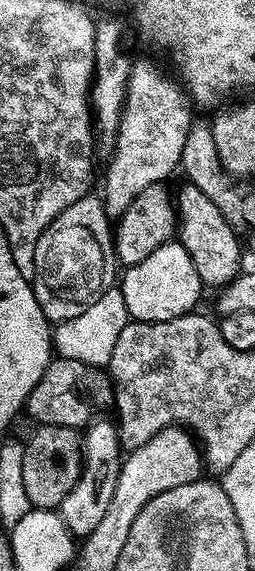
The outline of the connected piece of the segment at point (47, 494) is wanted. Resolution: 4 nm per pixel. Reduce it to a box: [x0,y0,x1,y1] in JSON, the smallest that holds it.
[21,425,83,510]

